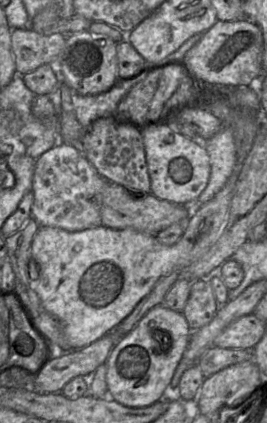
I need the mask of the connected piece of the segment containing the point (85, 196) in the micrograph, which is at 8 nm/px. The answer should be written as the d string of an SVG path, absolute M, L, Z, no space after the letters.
M58 142L35 159L31 216L40 226L57 227L70 232L102 225L100 192L106 181L83 153L68 143Z

